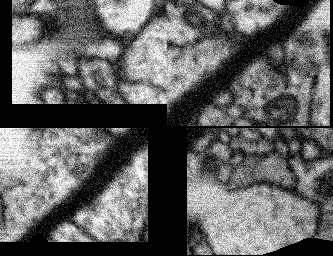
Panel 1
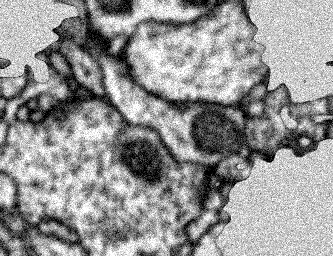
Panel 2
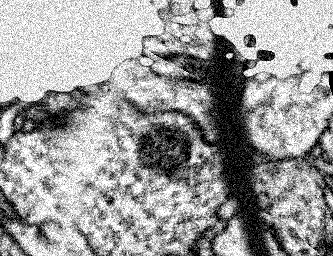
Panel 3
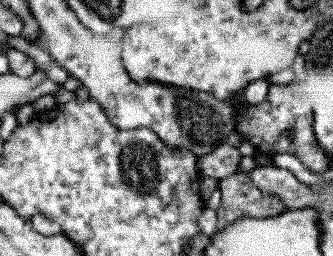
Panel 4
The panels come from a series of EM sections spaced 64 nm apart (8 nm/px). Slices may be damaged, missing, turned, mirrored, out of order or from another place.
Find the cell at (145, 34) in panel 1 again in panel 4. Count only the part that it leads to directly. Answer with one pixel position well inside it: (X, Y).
(207, 44)

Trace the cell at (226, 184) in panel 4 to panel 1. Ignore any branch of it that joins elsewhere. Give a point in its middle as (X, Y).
(275, 169)

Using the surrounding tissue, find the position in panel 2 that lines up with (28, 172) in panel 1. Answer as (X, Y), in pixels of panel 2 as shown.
(45, 157)

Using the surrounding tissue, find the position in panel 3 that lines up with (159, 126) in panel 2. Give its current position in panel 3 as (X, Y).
(186, 108)

